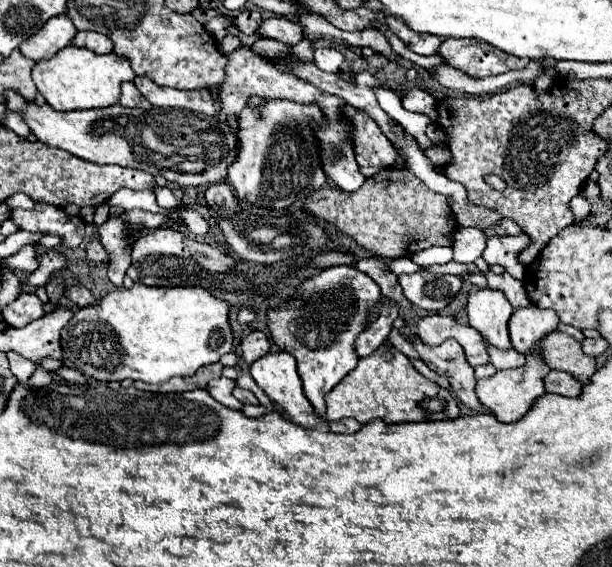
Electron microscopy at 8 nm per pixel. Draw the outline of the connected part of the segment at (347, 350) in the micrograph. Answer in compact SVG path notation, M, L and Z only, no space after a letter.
M336 265L308 279L298 289L298 295L280 309L268 311L268 327L274 343L298 359L298 375L314 413L324 419L324 395L336 387L342 377L358 363L354 341L364 331L372 307L380 301L380 287L356 267Z

